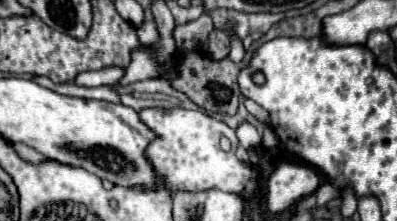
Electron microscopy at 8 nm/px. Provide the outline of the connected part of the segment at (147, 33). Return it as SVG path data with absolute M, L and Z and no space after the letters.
M154 21L142 23L142 25L138 27L138 33L140 33L140 41L142 41L144 45L152 45L152 43L156 43L156 41L160 39L160 33L158 33L158 27L156 27Z

